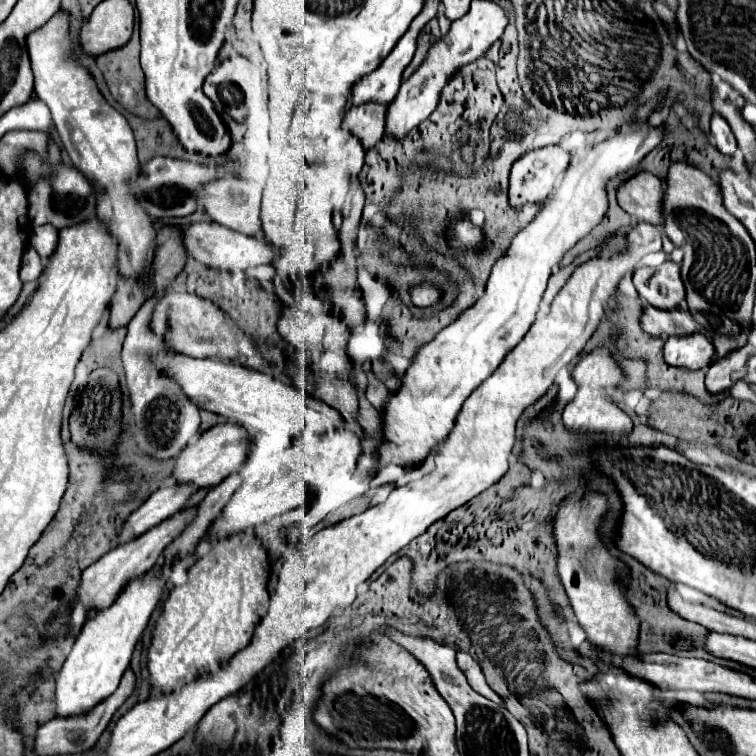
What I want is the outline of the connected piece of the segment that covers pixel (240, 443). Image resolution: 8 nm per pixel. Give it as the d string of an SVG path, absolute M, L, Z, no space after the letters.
M218 424L180 452L172 468L172 478L174 482L190 482L196 488L212 488L246 462L250 442L252 438L246 428L238 424Z

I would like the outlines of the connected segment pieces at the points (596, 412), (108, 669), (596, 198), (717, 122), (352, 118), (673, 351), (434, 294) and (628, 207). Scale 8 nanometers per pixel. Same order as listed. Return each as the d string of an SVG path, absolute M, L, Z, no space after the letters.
M598 348L584 356L576 368L574 368L574 382L578 384L578 392L574 400L564 408L562 420L568 430L580 430L580 432L616 432L616 434L626 434L632 430L632 420L628 414L624 414L606 394L606 388L618 386L624 380L620 368L616 366L614 358Z
M170 564L154 566L146 574L132 580L110 608L86 620L84 628L76 636L70 656L66 658L56 678L56 716L58 718L84 716L96 704L104 702L104 698L108 698L118 688L120 678L130 664L134 646L140 640L142 632L146 630L150 614L160 600L164 578L170 570L172 570Z
M660 96L636 110L630 132L618 132L614 138L598 144L582 162L566 170L556 196L520 230L510 250L494 264L484 296L416 352L400 386L384 404L384 440L378 448L376 472L388 464L400 468L424 464L436 446L446 440L456 422L456 412L460 412L460 404L472 394L472 388L480 386L496 370L496 364L524 338L536 318L552 266L602 220L608 208L606 180L638 166L640 160L662 142L664 128L648 126L646 122L658 102Z
M714 114L712 116L712 124L710 124L710 134L714 136L716 140L716 148L720 150L720 154L724 156L732 156L736 152L736 138L728 126L728 122L720 116L720 114Z
M366 102L366 104L360 104L360 106L352 108L352 112L346 114L344 124L362 142L362 146L368 150L384 134L386 112L388 112L388 104Z
M704 332L690 336L672 336L664 344L664 360L670 366L680 366L688 370L702 370L714 360L714 346L708 342Z
M420 284L412 288L412 302L416 306L432 306L438 302L438 298L440 298L440 292L430 284Z
M638 172L616 190L618 204L640 222L662 224L662 182L650 172Z

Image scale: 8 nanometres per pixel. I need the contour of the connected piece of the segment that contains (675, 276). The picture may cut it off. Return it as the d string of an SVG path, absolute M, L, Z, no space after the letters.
M666 260L656 268L638 268L634 272L634 286L642 300L656 308L676 308L686 298L680 278L680 266Z

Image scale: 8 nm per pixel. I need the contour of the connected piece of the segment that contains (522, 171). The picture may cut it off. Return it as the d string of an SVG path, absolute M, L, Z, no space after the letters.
M558 144L522 154L510 168L510 204L522 208L528 202L544 200L556 176L568 168L570 154Z

